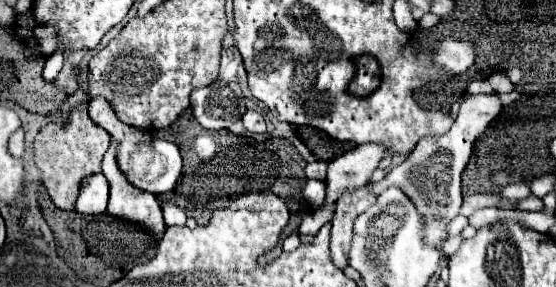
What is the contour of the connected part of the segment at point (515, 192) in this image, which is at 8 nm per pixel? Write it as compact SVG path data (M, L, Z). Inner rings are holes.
M510 184L502 190L502 196L504 196L504 202L500 204L500 208L514 208L512 202L530 196L530 188L528 184Z

